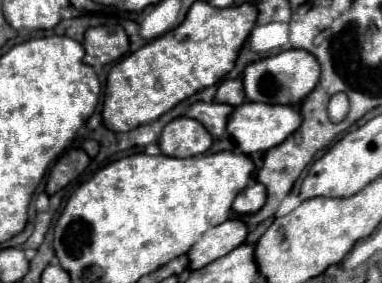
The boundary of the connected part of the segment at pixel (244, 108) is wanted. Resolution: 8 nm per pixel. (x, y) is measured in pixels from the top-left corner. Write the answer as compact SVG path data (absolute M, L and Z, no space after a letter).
M247 101L241 107L235 107L233 117L229 117L229 125L227 131L237 143L239 151L243 153L255 153L255 151L267 151L275 145L279 145L281 141L285 141L291 133L295 133L301 127L301 113L299 109L291 107L291 105L269 105L269 103L253 103Z

